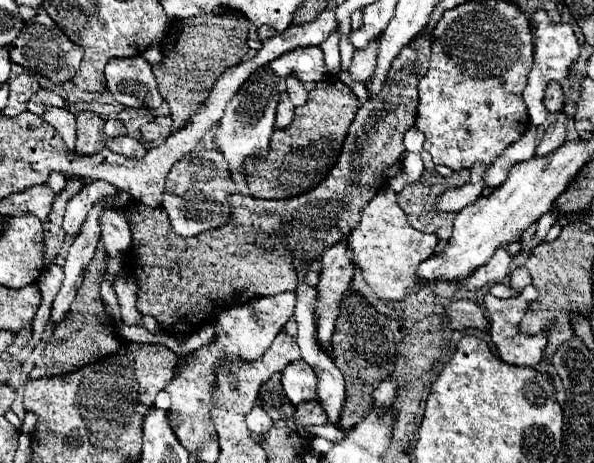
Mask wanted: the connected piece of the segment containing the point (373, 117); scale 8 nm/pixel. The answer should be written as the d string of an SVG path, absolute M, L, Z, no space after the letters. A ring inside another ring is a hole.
M419 37L401 49L383 89L359 107L337 163L313 191L293 199L273 201L231 195L229 223L189 239L173 233L169 217L161 207L145 207L137 201L125 205L123 215L129 219L133 233L129 273L139 285L137 309L153 317L165 333L177 335L177 341L185 341L203 325L213 325L217 315L233 305L295 291L297 275L293 275L293 255L305 259L305 267L311 261L319 261L323 251L345 241L357 227L365 203L377 195L379 185L385 189L385 171L403 157L403 135L415 123L417 85L429 69L429 57L429 37Z

